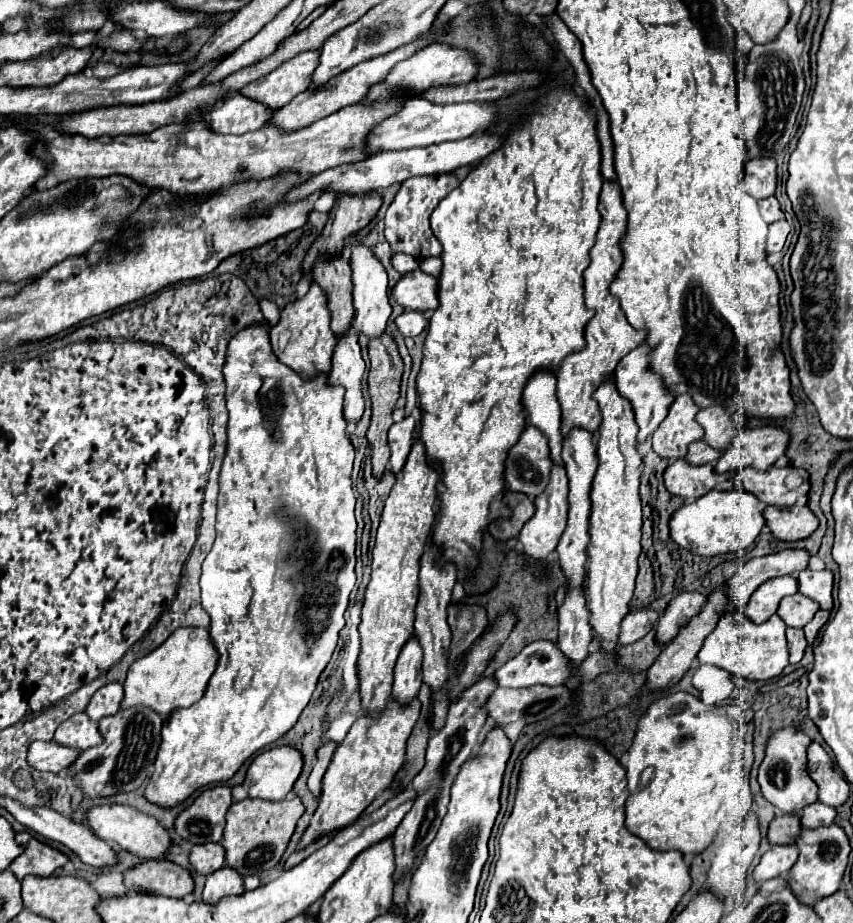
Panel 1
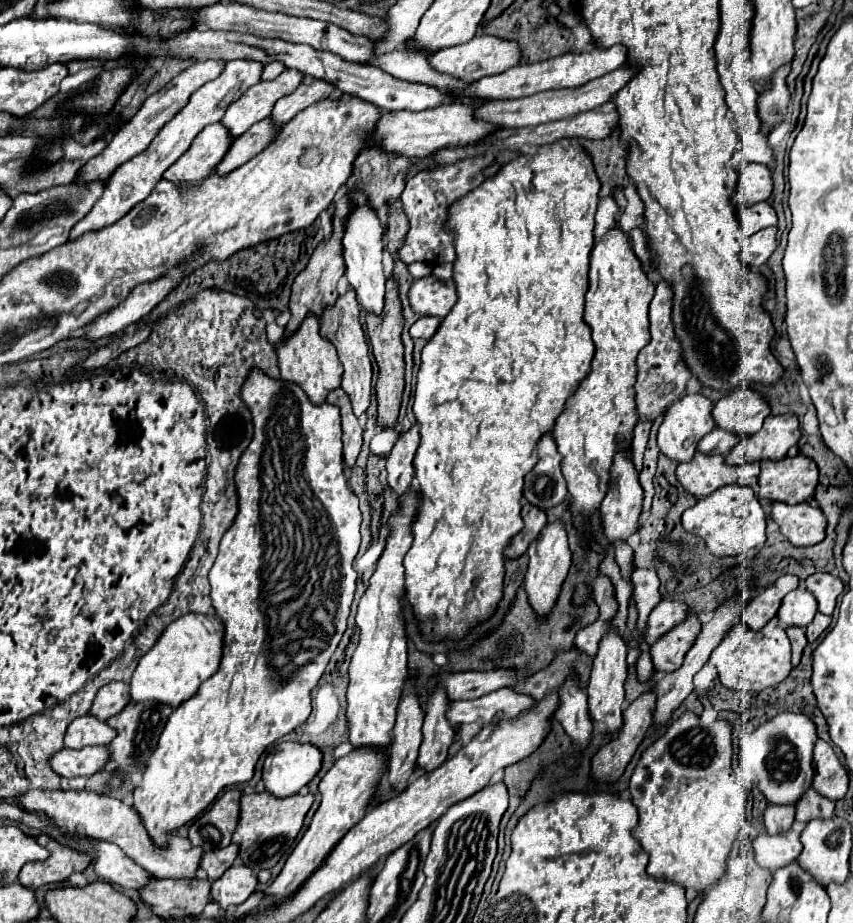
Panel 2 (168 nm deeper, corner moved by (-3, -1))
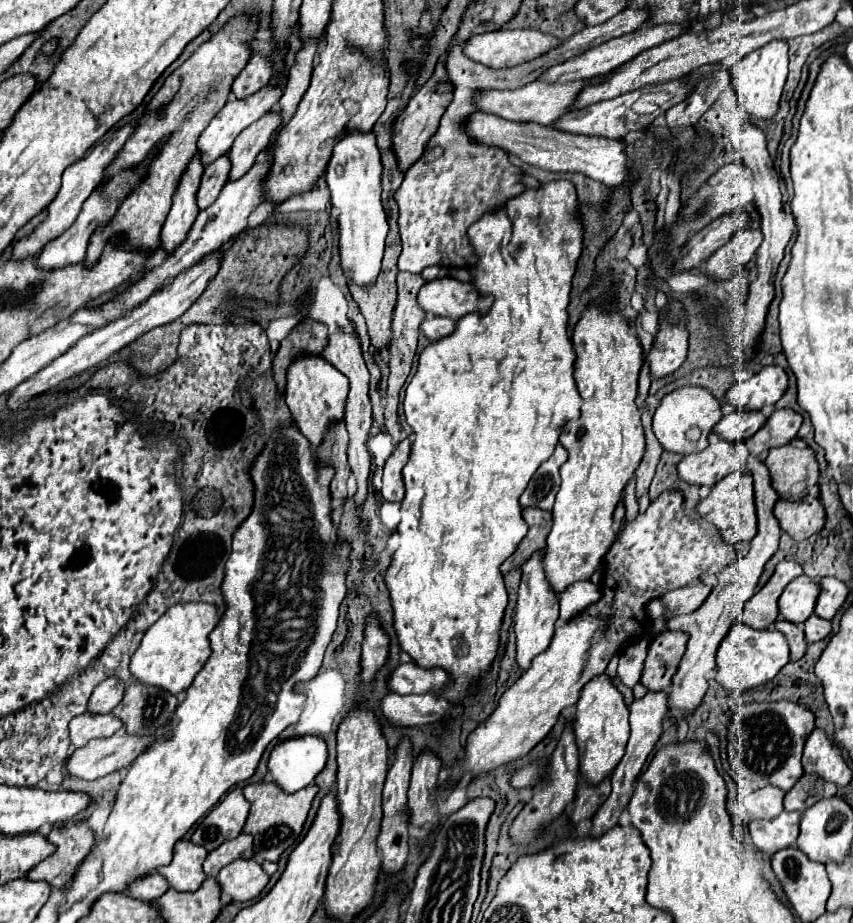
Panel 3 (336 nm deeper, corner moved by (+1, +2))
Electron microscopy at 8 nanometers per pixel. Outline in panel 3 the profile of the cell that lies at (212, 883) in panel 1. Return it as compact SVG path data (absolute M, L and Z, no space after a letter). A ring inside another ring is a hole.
M239 858L221 868L217 880L221 884L221 892L229 896L231 902L247 902L259 896L259 892L269 882L269 876L255 860Z

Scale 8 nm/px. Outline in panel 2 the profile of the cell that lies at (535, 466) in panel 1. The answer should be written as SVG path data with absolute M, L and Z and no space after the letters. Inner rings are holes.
M543 435L537 443L537 453L539 463L525 479L525 499L547 511L567 497L567 485L561 473L561 453L557 451L551 435Z

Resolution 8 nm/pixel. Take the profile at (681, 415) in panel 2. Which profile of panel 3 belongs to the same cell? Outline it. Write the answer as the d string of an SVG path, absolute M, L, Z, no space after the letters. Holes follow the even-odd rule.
M685 386L685 388L677 388L673 394L667 394L655 416L653 416L653 432L659 440L659 444L667 450L667 452L677 452L677 454L695 454L701 452L707 446L707 436L713 428L713 424L717 420L721 420L721 404L719 400L709 394L705 388L697 388L697 386Z

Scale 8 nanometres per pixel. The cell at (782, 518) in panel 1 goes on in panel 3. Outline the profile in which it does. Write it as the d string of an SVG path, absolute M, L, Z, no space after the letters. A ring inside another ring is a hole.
M805 496L801 500L779 498L775 504L775 518L779 520L783 532L801 542L821 532L825 524L825 510L813 496Z

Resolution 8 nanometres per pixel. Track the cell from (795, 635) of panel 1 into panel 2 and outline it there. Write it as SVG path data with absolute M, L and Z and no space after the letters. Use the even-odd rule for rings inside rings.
M787 627L785 629L789 639L791 639L791 645L793 645L793 665L799 665L801 661L801 653L807 645L807 637L805 637L805 629L803 627Z

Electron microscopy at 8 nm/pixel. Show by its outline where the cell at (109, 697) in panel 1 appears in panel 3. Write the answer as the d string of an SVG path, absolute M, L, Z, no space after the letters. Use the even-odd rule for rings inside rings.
M117 678L103 680L91 694L87 710L93 714L109 714L121 702L123 694L125 694L125 684L121 680Z

